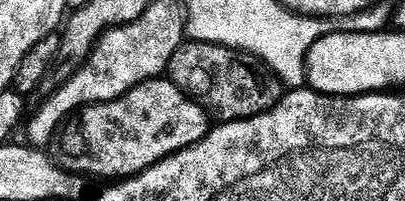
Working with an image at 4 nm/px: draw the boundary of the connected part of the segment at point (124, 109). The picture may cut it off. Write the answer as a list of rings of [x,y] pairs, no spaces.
[[[167,78],[147,80],[137,88],[132,88],[124,96],[112,100],[109,104],[93,104],[71,117],[62,129],[59,137],[61,156],[59,163],[70,172],[78,172],[85,178],[91,176],[120,176],[116,178],[131,178],[139,176],[147,168],[159,164],[167,156],[193,147],[207,137],[210,131],[209,113],[201,108],[196,101],[191,100],[178,86],[174,86]]]

